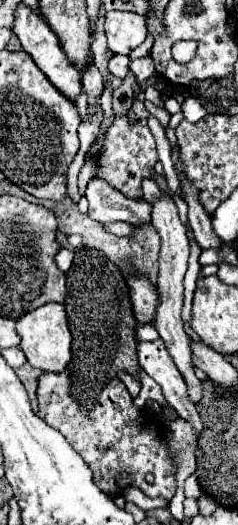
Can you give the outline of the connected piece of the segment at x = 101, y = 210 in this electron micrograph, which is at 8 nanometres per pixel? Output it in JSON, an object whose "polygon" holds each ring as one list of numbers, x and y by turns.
{"polygon":[[92,179,86,189,88,199,88,217,96,221,126,221,132,225,150,225,150,205,146,201,132,201,112,193,108,185]]}

